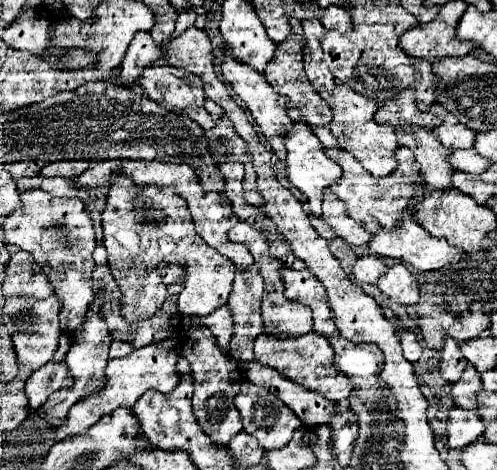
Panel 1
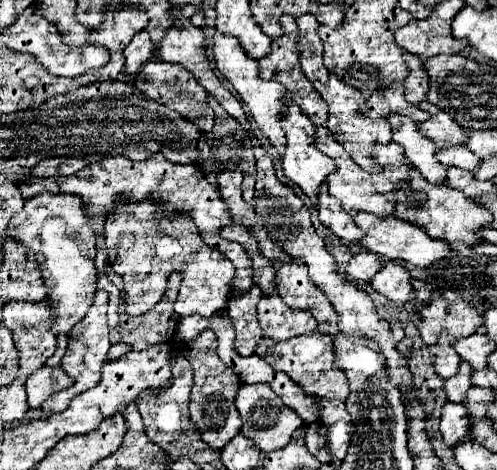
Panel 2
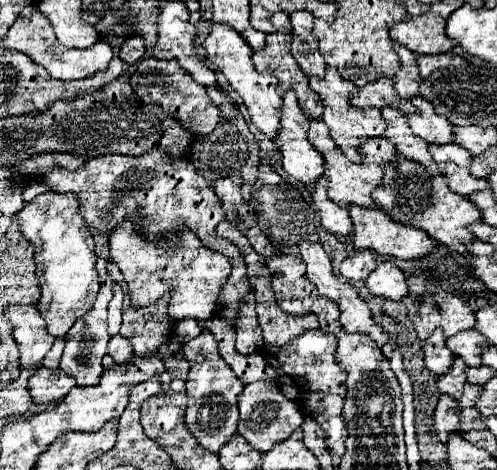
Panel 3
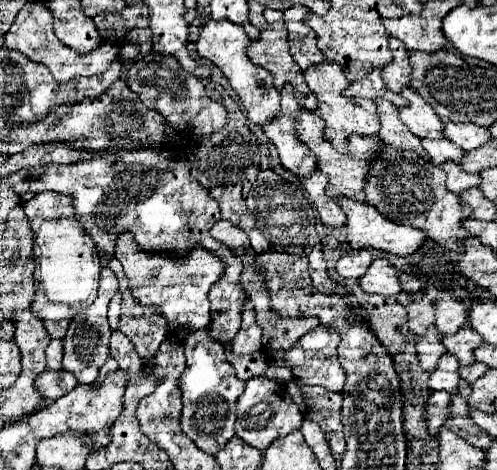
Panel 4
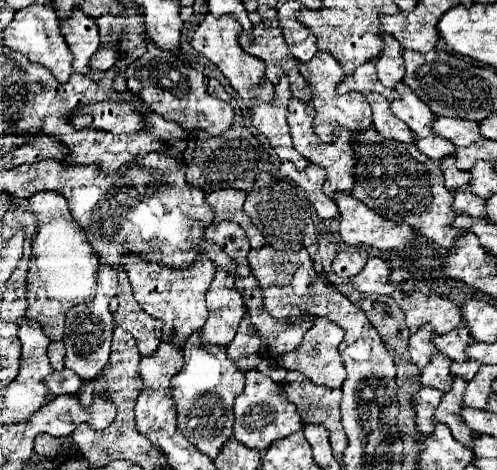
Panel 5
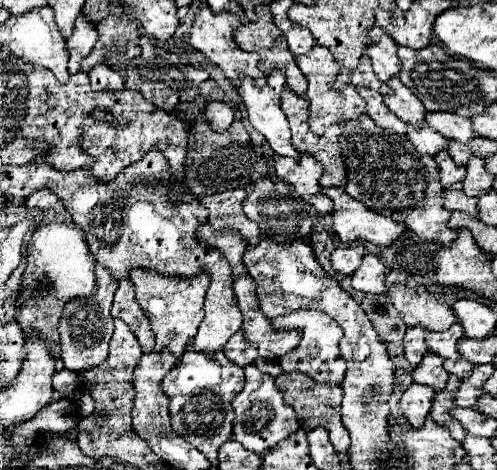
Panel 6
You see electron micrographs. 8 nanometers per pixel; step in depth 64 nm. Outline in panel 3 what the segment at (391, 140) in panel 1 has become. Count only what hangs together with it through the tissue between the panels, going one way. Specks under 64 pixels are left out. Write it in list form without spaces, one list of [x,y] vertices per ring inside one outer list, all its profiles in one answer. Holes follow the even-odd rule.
[[[326,68],[324,78],[318,76],[310,76],[310,88],[322,98],[324,104],[324,114],[322,120],[328,124],[330,128],[330,136],[336,142],[336,146],[342,152],[352,152],[352,160],[358,162],[360,154],[358,154],[358,140],[360,138],[374,138],[374,136],[382,136],[384,134],[384,118],[380,114],[378,108],[368,106],[368,108],[356,108],[354,104],[350,104],[348,94],[356,92],[356,86],[350,80],[342,80],[340,72],[336,72],[334,68]]]

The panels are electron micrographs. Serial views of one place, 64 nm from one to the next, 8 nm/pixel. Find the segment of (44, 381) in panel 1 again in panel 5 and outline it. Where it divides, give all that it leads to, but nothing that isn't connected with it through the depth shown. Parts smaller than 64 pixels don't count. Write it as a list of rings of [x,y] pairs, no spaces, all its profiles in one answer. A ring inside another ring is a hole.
[[[60,370],[60,372],[52,372],[46,380],[46,386],[48,390],[54,394],[54,396],[60,396],[60,394],[76,394],[80,390],[84,382],[70,370]]]

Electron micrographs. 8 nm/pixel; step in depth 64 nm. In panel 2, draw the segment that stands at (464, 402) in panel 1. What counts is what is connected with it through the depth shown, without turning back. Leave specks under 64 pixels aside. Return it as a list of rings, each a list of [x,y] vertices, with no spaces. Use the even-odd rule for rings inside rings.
[[[462,362],[460,372],[456,376],[450,376],[448,380],[444,380],[444,392],[446,392],[448,400],[460,402],[460,404],[466,400],[466,392],[472,386],[470,372],[472,372],[472,366],[468,362]]]

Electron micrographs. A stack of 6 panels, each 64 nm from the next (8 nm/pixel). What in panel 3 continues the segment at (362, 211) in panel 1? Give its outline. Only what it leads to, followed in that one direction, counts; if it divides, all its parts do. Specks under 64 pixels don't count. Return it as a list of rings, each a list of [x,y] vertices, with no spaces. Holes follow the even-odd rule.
[[[310,120],[310,128],[308,128],[308,140],[310,144],[322,154],[324,162],[326,162],[326,168],[324,168],[324,176],[330,180],[330,186],[328,186],[328,196],[338,202],[338,204],[358,204],[358,206],[376,206],[374,200],[370,198],[372,190],[380,184],[382,180],[382,170],[388,162],[394,160],[396,156],[396,150],[394,146],[386,140],[386,138],[368,138],[368,140],[360,140],[360,158],[362,162],[356,164],[356,162],[350,162],[342,150],[336,148],[336,144],[330,140],[328,136],[328,126],[322,122],[322,120]]]

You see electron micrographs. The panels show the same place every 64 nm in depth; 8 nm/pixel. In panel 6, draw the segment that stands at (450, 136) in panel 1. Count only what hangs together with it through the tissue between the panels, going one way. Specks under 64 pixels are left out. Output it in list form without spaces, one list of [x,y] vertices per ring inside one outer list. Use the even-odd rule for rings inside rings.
[[[392,76],[392,80],[388,80],[390,88],[394,90],[394,94],[386,94],[384,102],[386,106],[406,124],[412,124],[416,128],[424,128],[424,112],[426,108],[422,106],[422,102],[398,80],[398,76]]]

